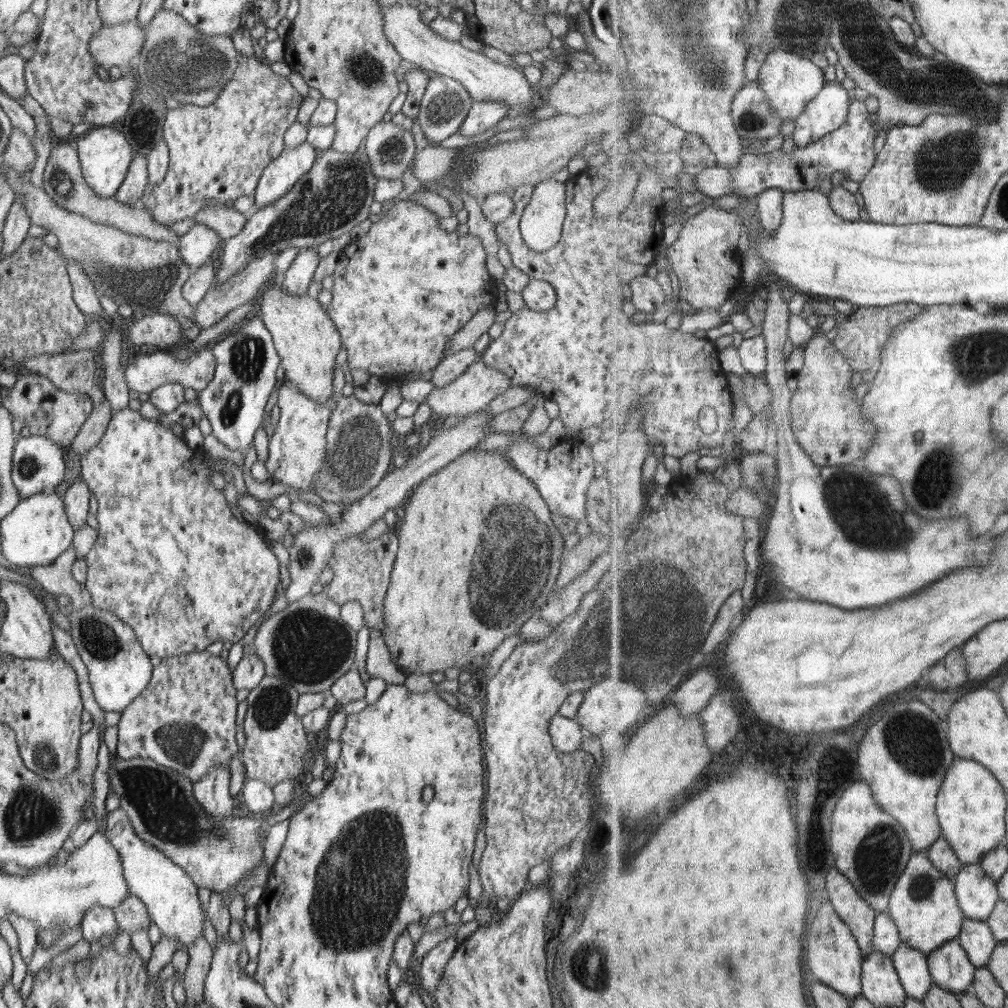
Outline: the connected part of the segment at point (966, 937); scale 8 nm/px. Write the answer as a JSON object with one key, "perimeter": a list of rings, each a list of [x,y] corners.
{"perimeter":[[[967,917],[964,932],[958,937],[979,967],[988,967],[1000,944],[989,921]]]}

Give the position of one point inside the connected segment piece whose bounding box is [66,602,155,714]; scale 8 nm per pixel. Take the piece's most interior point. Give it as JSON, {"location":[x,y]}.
{"location":[119,669]}

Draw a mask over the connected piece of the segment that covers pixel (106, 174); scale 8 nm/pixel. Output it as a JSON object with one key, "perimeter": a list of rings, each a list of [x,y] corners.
{"perimeter":[[[106,125],[106,128],[88,130],[77,140],[75,149],[78,151],[82,174],[88,186],[102,198],[114,197],[118,192],[122,181],[125,179],[131,160],[136,151],[134,144],[130,144],[130,138],[126,138],[116,128]]]}

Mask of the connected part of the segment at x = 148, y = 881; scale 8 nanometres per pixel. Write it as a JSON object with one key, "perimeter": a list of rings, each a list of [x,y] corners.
{"perimeter":[[[120,807],[107,813],[103,833],[120,855],[129,894],[142,900],[149,917],[160,928],[162,936],[174,937],[178,941],[177,950],[188,948],[204,930],[204,915],[198,899],[200,890],[196,888],[188,873],[172,863],[158,848],[141,840],[129,816]]]}

